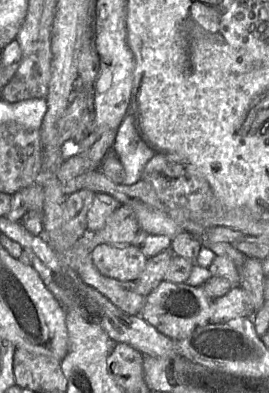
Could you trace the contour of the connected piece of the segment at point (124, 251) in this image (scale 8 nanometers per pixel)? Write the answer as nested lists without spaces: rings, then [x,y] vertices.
[[[99,244],[91,251],[92,261],[104,276],[119,281],[134,281],[141,274],[147,257],[133,244]]]

